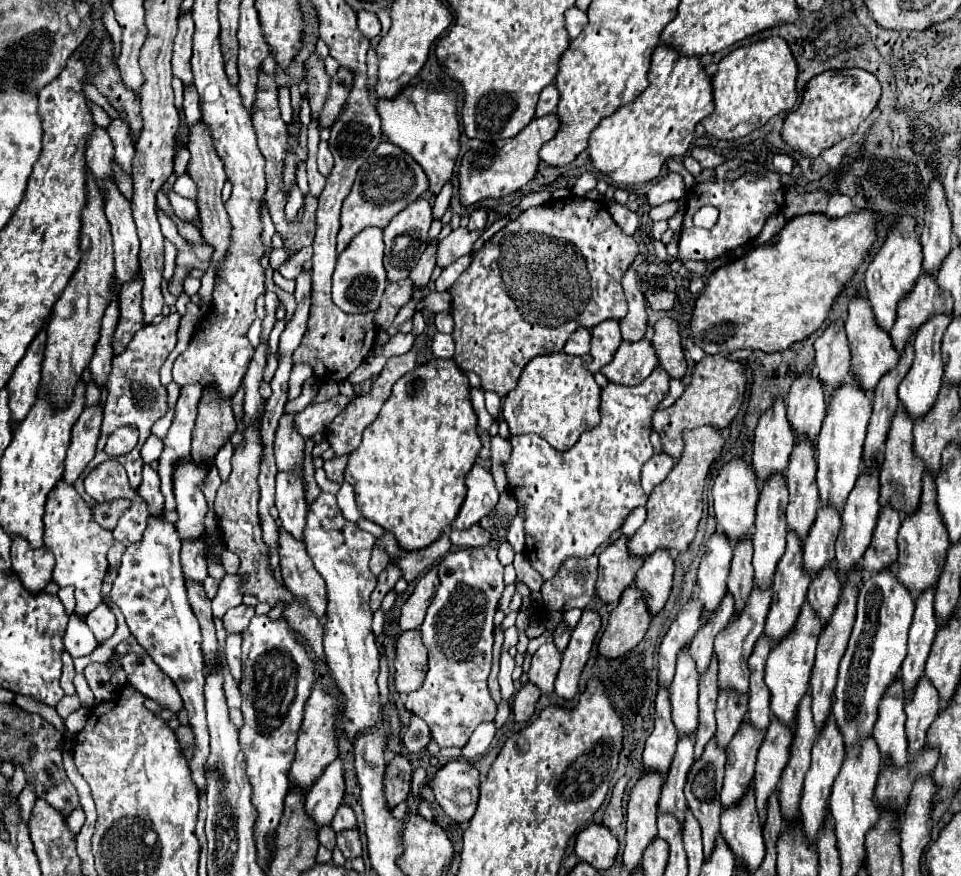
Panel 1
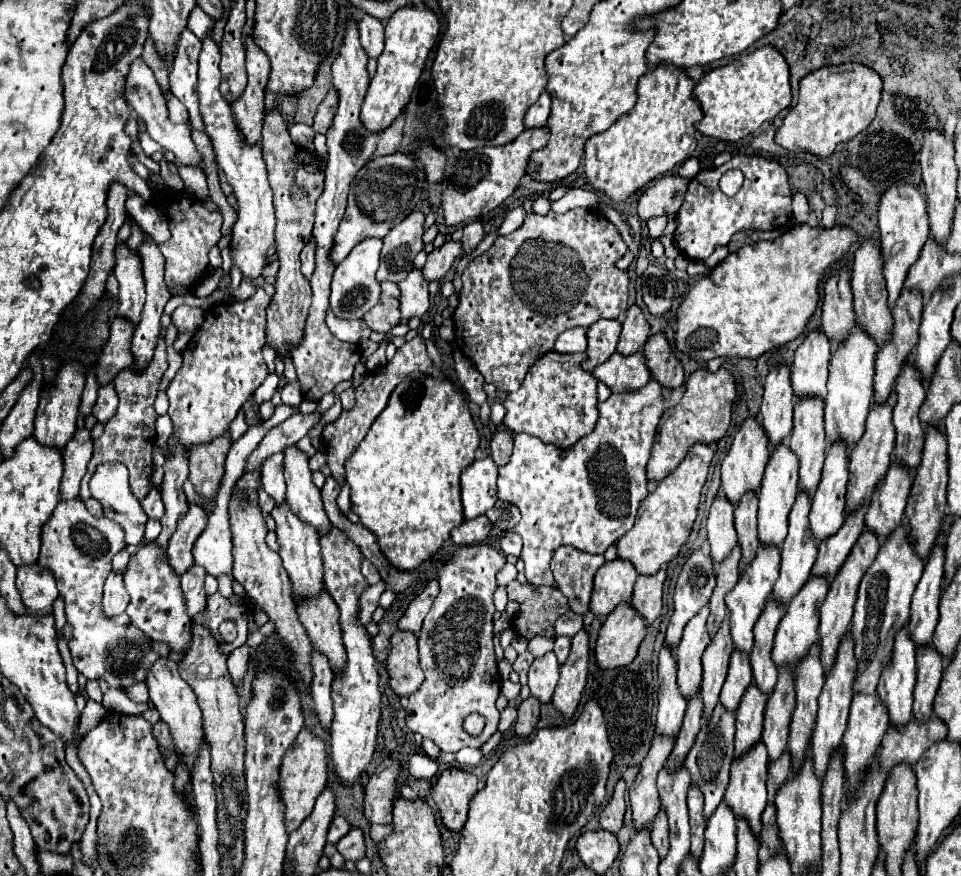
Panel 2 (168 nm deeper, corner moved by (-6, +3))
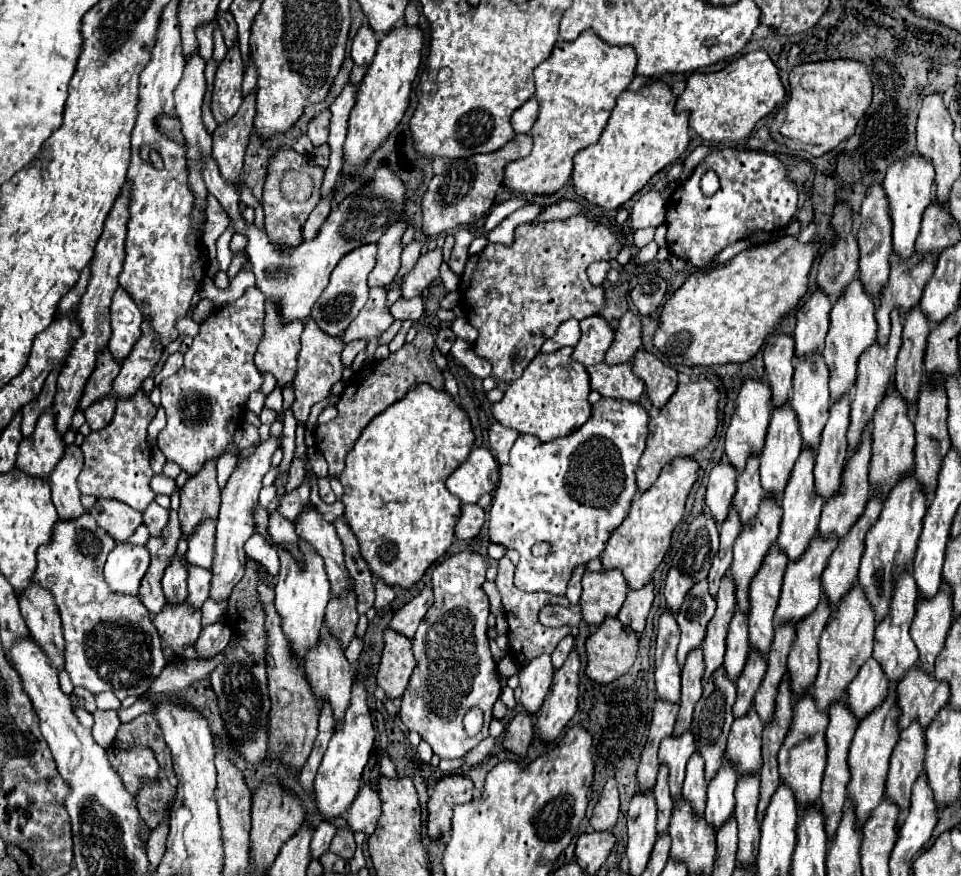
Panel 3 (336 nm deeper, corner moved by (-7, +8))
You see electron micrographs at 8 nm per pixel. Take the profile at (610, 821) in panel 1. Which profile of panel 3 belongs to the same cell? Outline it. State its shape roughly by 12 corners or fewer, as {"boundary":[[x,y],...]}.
{"boundary":[[610,777],[590,817],[594,831],[610,831],[620,815],[616,779]]}

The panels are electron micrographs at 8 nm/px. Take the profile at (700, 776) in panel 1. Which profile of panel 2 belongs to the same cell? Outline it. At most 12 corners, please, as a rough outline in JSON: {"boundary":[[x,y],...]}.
{"boundary":[[717,704],[685,768],[705,796],[705,820],[723,802],[735,714]]}

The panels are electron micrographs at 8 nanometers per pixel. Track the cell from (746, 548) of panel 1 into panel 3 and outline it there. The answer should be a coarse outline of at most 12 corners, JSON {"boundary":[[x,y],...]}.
{"boundary":[[750,455],[738,475],[734,505],[742,523],[758,513],[760,487],[758,455]]}

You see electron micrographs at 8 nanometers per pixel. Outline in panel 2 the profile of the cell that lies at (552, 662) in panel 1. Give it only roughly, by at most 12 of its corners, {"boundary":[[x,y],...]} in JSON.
{"boundary":[[547,652],[529,668],[529,688],[551,702],[559,682],[559,662]]}

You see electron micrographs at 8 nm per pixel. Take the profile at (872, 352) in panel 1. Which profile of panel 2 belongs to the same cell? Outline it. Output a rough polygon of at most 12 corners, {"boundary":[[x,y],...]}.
{"boundary":[[861,242],[851,288],[857,324],[883,346],[893,316],[879,246]]}

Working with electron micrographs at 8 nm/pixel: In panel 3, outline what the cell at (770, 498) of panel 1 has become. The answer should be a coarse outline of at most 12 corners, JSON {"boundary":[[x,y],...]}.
{"boundary":[[792,405],[774,407],[760,453],[766,495],[782,495],[800,451]]}

